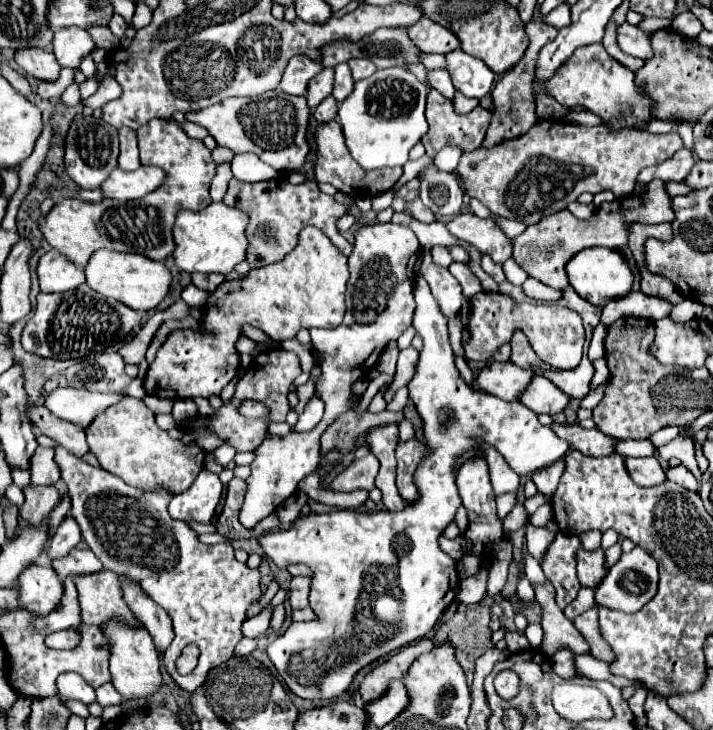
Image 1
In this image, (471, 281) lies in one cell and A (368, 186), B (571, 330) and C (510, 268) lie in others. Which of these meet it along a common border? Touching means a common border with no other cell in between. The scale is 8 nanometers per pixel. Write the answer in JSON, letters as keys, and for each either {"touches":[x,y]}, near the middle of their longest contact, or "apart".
{"A":"apart","B":{"touches":[476,294]},"C":"apart"}

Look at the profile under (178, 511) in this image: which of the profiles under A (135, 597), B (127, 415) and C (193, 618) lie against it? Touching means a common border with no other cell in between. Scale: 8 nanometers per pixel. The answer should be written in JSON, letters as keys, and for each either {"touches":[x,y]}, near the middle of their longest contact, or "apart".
{"A":"apart","B":{"touches":[190,485]},"C":{"touches":[170,515]}}

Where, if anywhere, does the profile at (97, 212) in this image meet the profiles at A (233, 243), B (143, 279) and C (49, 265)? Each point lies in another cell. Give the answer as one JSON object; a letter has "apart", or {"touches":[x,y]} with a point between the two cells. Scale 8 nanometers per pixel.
{"A":{"touches":[175,222]},"B":{"touches":[123,252]},"C":{"touches":[68,258]}}

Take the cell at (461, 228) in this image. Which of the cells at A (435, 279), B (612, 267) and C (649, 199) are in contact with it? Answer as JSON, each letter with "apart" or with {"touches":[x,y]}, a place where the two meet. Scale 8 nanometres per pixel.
{"A":"apart","B":"apart","C":{"touches":[512,247]}}

